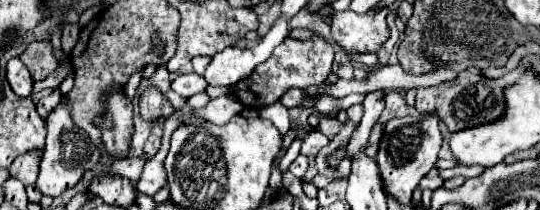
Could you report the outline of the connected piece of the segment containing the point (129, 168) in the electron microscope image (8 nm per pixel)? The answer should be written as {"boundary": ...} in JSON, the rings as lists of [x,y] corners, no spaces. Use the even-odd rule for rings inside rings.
{"boundary":[[[141,155],[141,157],[129,157],[129,159],[125,157],[125,161],[121,159],[121,161],[113,163],[109,171],[115,173],[115,175],[121,175],[121,177],[127,177],[129,181],[137,183],[139,177],[141,177],[141,173],[143,173],[143,167],[145,167],[147,161],[149,161],[149,159],[147,159],[145,155]]]}

